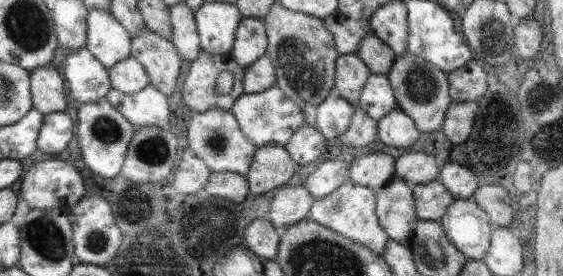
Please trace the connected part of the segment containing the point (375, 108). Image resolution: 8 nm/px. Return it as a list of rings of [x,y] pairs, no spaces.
[[[369,73],[360,91],[359,107],[372,120],[380,120],[388,111],[397,108],[391,86],[385,75]]]

